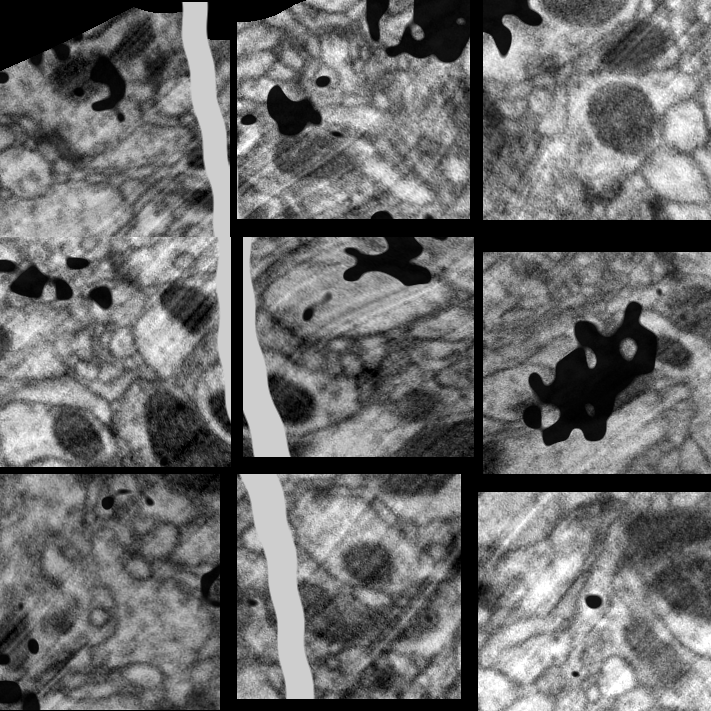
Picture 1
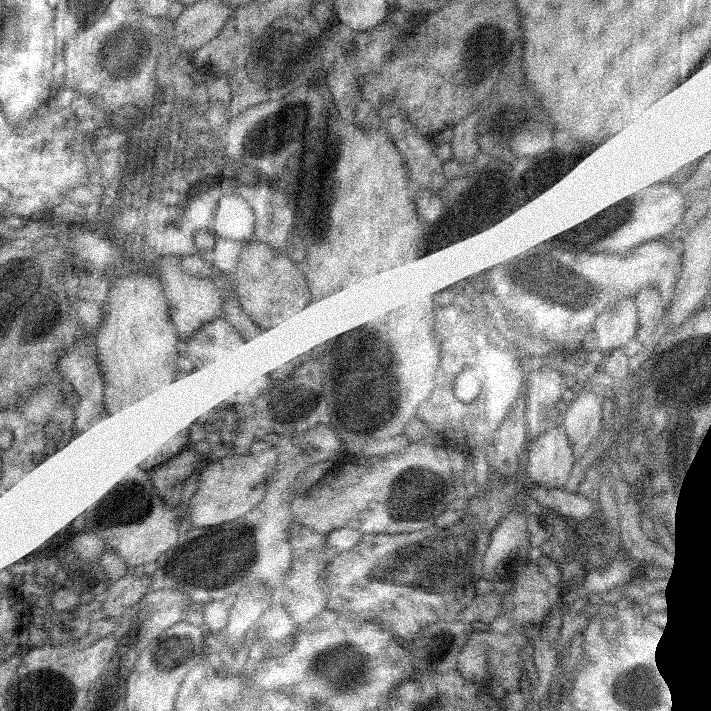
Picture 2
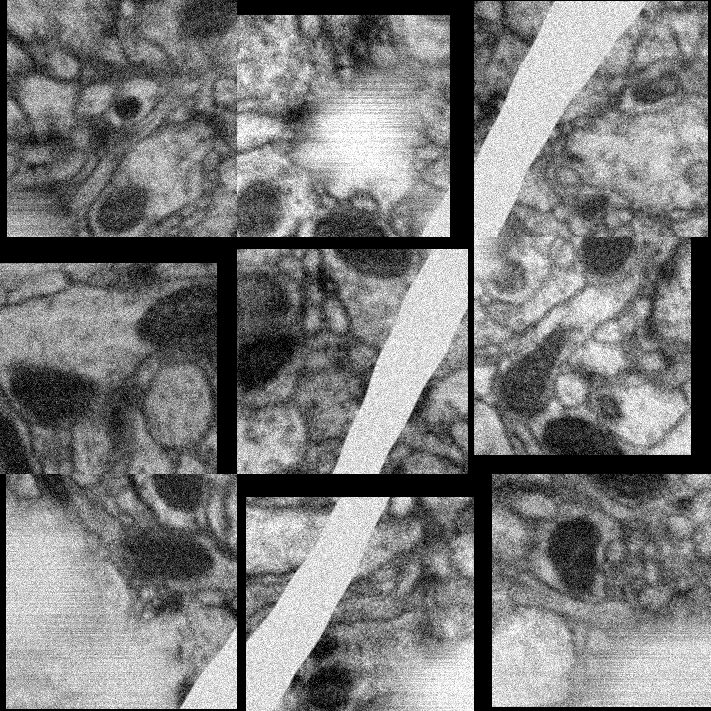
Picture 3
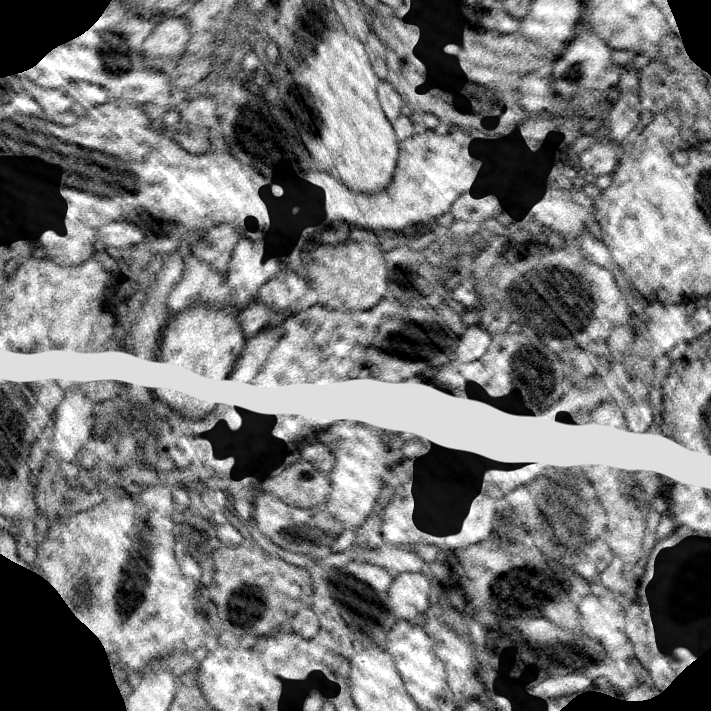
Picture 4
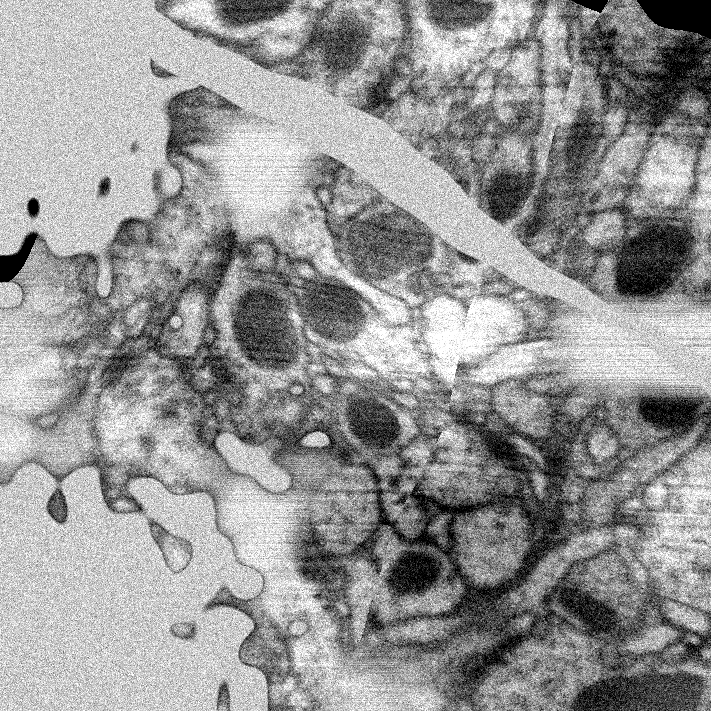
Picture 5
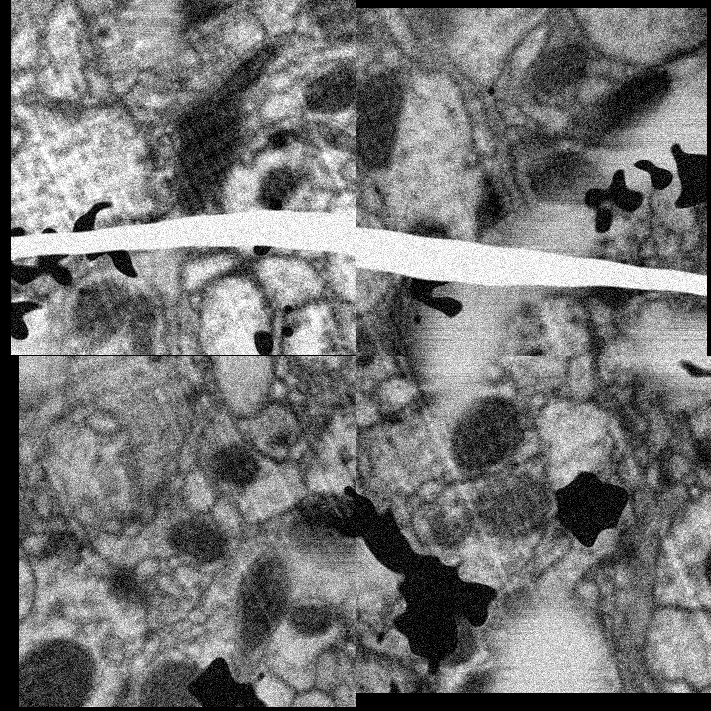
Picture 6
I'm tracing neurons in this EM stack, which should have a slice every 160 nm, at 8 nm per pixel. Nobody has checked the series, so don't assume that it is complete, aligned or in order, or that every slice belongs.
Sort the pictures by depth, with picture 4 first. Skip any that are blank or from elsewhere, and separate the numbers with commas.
4, 5, 3, 6, 2, 1

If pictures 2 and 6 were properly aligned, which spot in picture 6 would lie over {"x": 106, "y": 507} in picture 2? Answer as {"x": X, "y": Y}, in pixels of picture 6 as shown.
{"x": 208, "y": 470}

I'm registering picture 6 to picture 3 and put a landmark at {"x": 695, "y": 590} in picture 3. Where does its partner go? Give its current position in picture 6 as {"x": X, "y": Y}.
{"x": 145, "y": 648}

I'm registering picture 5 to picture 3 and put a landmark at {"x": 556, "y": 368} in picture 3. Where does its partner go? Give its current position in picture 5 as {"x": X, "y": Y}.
{"x": 584, "y": 222}

